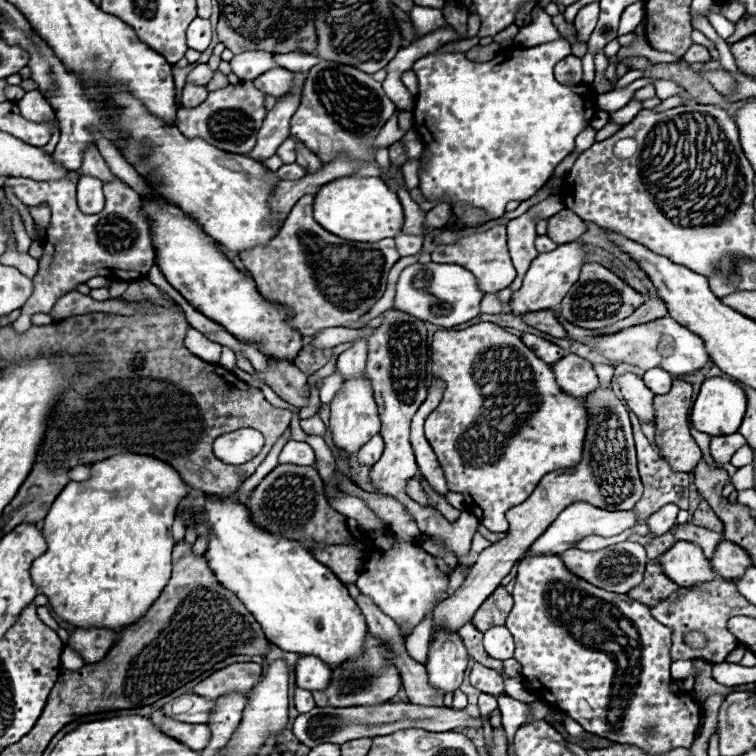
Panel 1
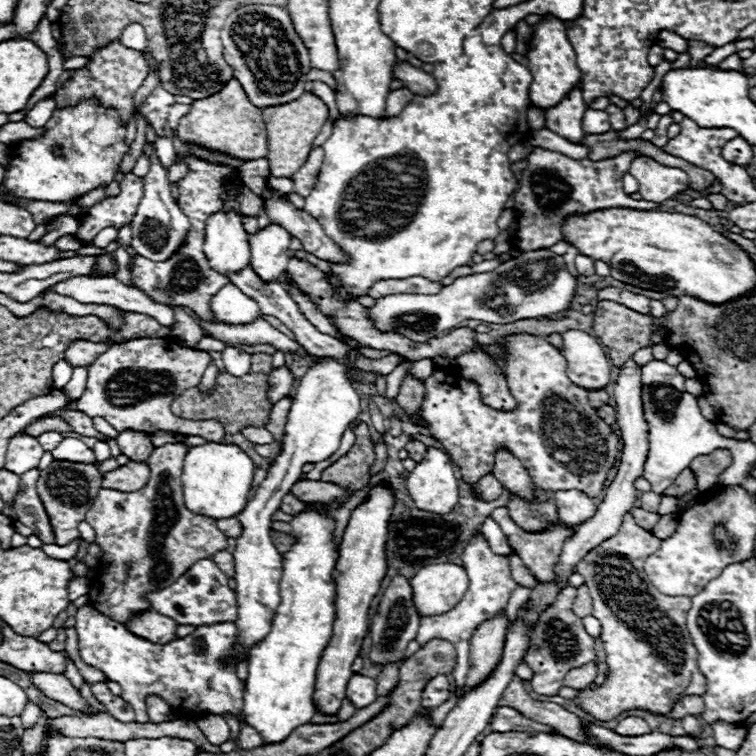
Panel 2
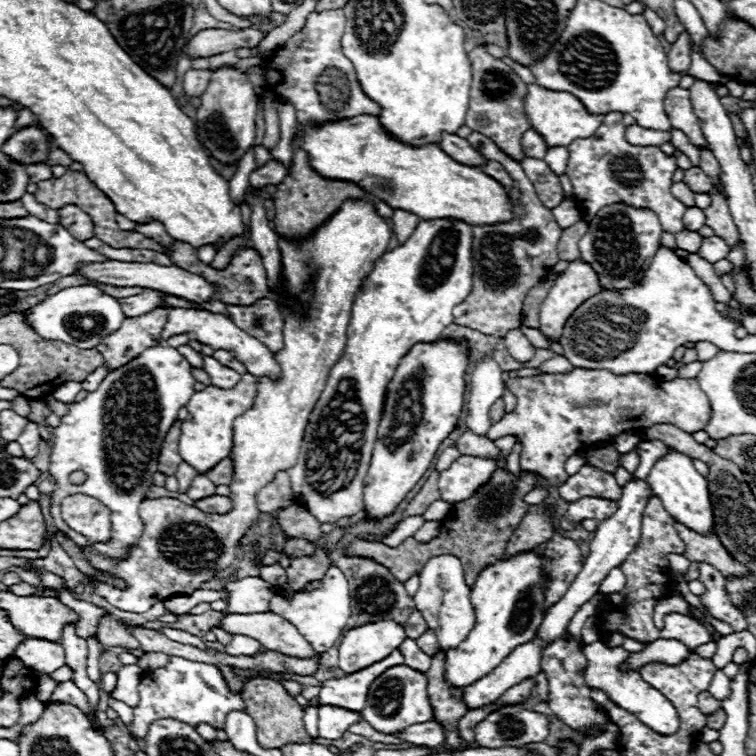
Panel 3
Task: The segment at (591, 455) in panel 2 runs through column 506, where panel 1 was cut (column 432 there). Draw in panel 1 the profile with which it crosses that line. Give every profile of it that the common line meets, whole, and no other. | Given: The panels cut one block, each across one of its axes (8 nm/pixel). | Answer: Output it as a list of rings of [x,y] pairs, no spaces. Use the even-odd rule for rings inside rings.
[[[480,322],[464,330],[438,330],[430,348],[430,376],[444,380],[446,386],[438,408],[426,418],[426,438],[444,470],[450,492],[464,494],[466,510],[478,516],[490,532],[508,532],[504,514],[528,500],[542,476],[580,462],[588,412],[584,412],[580,398],[568,396],[558,388],[550,364],[542,362],[520,338],[496,324]]]

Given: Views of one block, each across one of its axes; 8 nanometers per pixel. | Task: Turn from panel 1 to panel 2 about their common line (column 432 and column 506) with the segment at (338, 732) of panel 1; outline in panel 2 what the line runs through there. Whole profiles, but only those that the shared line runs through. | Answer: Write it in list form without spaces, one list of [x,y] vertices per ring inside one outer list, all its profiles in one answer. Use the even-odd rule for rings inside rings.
[[[508,706],[496,708],[490,728],[494,732],[552,732],[548,726],[528,720],[528,718],[520,716],[520,712],[516,712],[514,708],[508,708]]]

